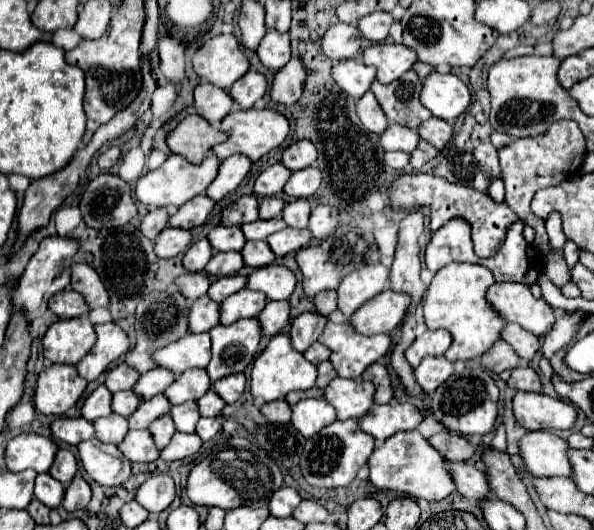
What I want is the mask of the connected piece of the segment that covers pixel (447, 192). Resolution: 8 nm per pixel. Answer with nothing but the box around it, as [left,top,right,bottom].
[388,174,518,258]

